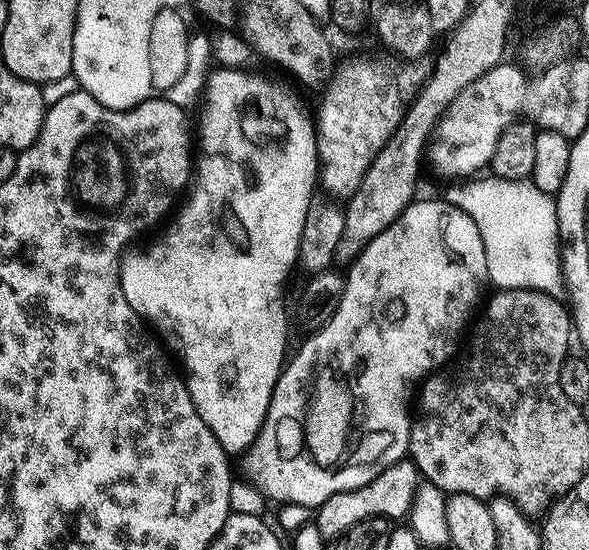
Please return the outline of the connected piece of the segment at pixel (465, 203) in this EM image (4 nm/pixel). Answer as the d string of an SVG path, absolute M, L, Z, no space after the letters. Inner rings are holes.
M496 181L493 184L492 191L484 187L481 191L474 192L472 196L464 195L460 187L452 187L442 195L443 202L462 209L472 218L474 225L478 225L482 249L486 249L488 283L494 285L493 288L506 291L538 291L545 297L563 296L566 288L562 274L562 244L553 196L542 194L530 181L518 183Z

